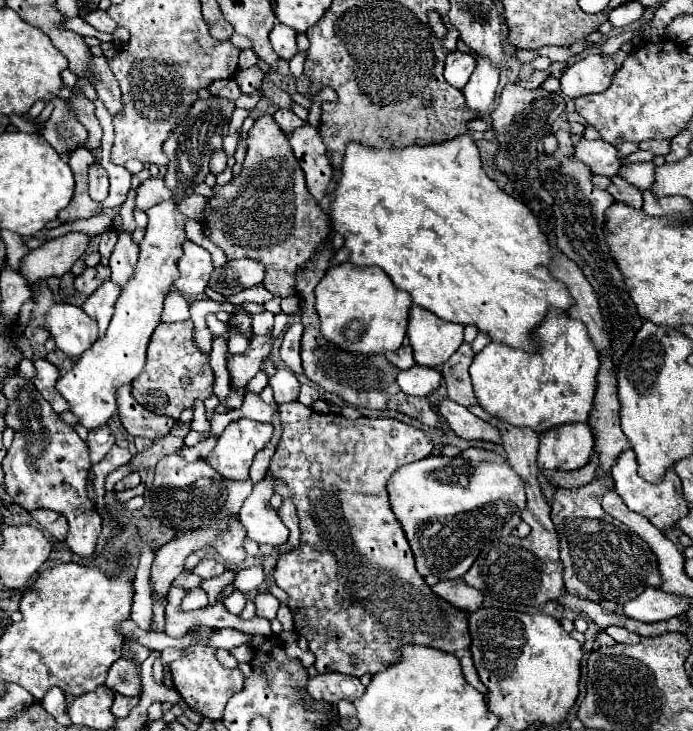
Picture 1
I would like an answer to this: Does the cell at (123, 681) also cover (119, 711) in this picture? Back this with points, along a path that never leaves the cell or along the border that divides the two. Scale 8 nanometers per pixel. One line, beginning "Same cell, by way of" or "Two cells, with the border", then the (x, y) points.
Two cells, with the border (115, 693), (120, 693), (124, 696), (140, 698)

